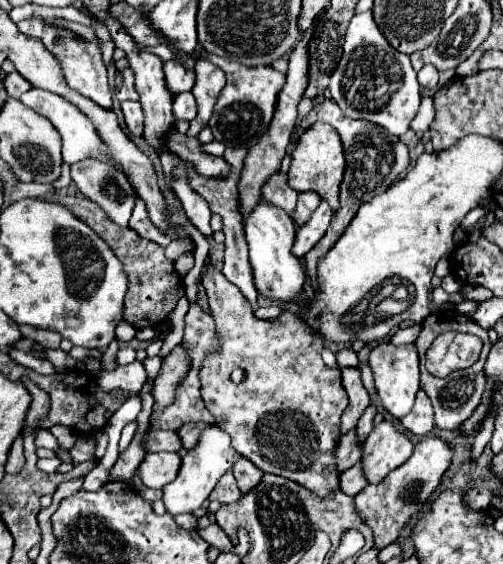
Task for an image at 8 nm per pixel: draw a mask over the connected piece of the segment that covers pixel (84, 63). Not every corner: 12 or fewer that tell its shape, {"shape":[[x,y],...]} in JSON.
{"shape":[[22,20],[62,64],[66,82],[102,108],[112,108],[100,48],[76,42],[66,28]]}

